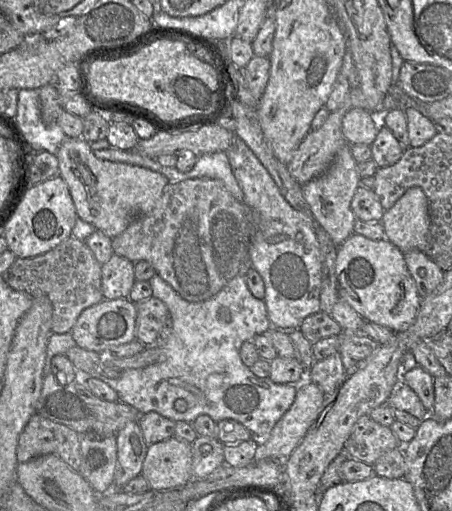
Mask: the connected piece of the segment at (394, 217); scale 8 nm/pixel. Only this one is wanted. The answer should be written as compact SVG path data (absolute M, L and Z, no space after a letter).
M420 187L409 188L381 220L385 238L403 253L419 250L428 255L429 201Z

